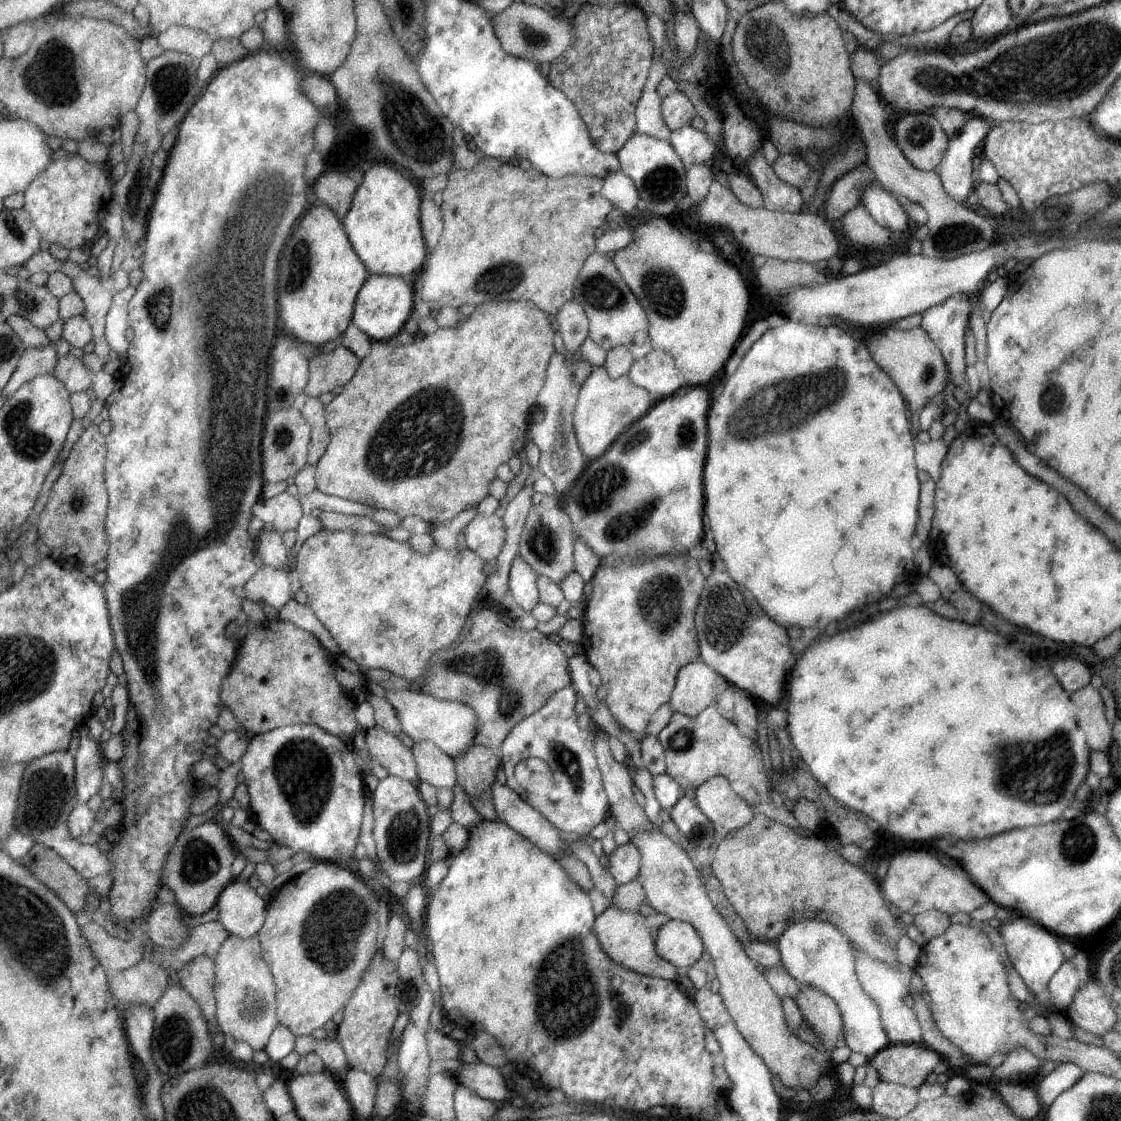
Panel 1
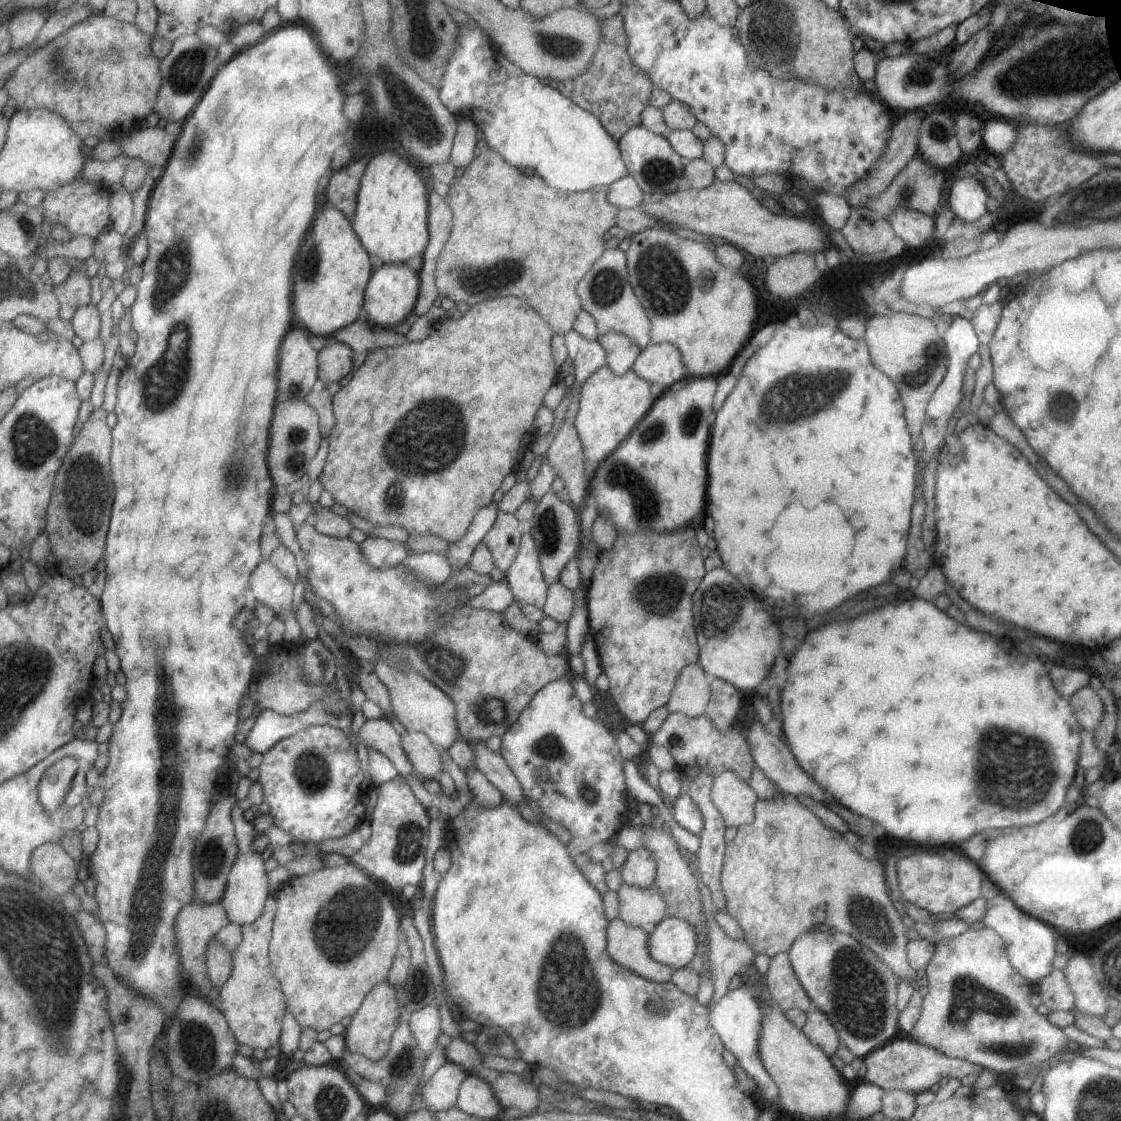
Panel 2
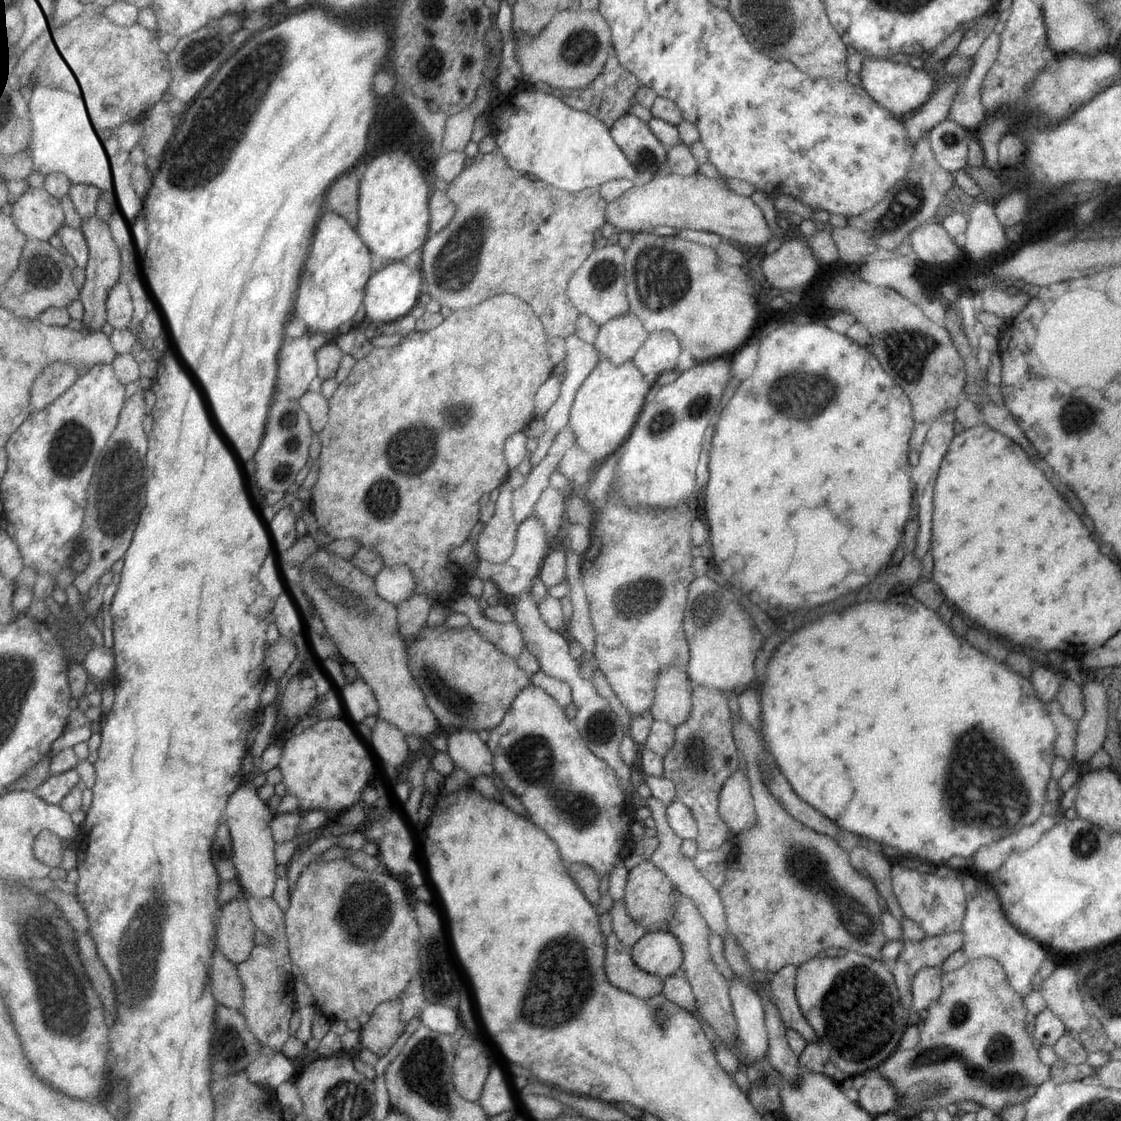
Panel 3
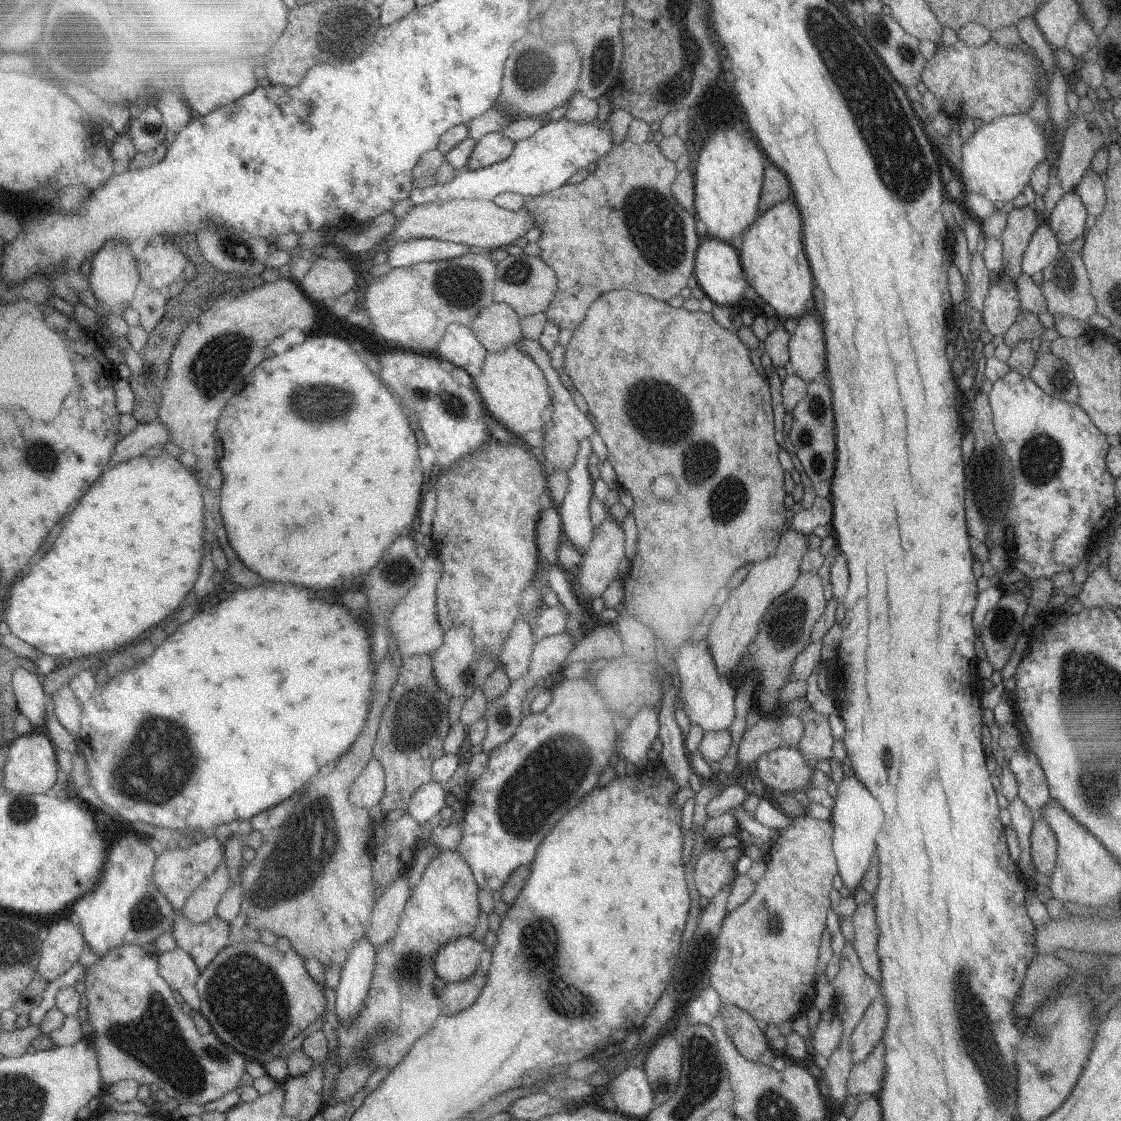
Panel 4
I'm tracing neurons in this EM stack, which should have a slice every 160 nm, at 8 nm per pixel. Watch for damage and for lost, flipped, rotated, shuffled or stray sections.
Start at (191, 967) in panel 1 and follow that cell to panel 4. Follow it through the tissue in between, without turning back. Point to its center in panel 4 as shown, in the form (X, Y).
(863, 919)

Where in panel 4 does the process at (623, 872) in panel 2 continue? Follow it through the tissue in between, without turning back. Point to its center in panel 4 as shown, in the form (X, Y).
(401, 1006)

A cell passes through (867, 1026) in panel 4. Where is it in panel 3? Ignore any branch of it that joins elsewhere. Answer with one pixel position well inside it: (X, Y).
(227, 985)

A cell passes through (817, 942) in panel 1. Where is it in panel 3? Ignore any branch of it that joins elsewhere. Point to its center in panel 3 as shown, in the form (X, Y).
(854, 1005)

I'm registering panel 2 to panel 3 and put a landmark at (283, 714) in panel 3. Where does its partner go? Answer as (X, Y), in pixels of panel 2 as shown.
(281, 723)

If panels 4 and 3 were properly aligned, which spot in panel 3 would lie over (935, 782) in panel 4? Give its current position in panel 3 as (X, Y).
(160, 783)

